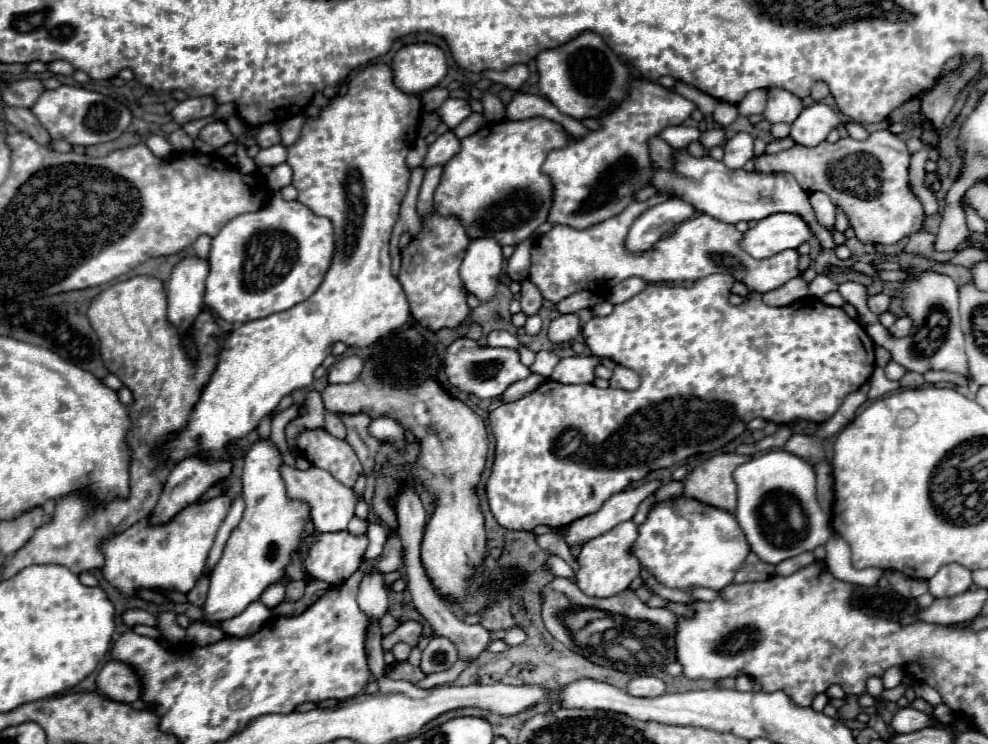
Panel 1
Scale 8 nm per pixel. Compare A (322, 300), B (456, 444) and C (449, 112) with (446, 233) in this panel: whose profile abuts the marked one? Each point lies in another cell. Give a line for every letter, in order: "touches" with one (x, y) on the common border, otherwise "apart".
A: touches (405, 296)
B: touches (421, 325)
C: apart

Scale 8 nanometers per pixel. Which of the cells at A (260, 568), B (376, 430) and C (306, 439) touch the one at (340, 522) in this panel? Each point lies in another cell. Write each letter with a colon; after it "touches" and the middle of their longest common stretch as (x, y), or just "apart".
A: touches (291, 497)
B: apart
C: touches (331, 475)

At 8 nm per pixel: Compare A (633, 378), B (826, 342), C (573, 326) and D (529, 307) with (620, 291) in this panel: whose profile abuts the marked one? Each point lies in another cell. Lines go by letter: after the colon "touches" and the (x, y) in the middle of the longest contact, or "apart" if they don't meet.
A: apart
B: touches (633, 295)
C: apart
D: apart

